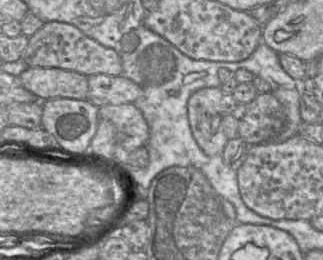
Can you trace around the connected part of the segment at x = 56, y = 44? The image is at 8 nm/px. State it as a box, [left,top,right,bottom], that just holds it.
[22,21,123,77]

